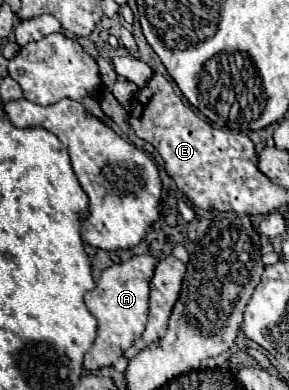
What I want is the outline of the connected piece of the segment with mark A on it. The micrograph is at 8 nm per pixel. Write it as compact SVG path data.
M144 253L136 255L126 263L108 267L96 283L96 289L88 291L84 301L90 313L98 319L98 337L92 349L84 357L84 367L88 371L98 371L102 367L112 367L114 361L132 347L136 337L144 333L148 321L148 295L150 295L150 279L158 259Z

